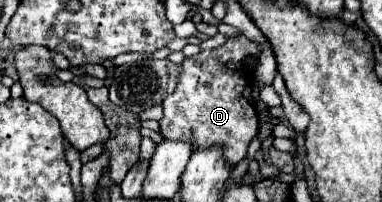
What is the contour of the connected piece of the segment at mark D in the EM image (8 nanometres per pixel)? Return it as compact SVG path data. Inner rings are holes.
M239 34L231 36L221 48L201 50L197 56L183 60L177 90L163 100L161 134L169 140L191 140L195 148L223 146L223 154L231 164L243 160L259 128L255 104L243 98L243 88L249 84L247 58L255 56L259 56L257 44Z

